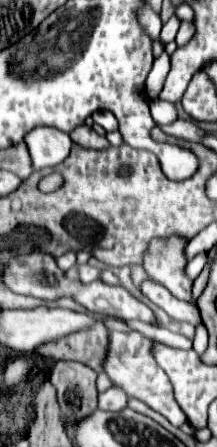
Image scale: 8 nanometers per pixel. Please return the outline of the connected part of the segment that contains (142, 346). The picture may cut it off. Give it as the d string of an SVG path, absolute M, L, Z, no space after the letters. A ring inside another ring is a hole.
M110 331L108 353L106 353L102 369L110 375L110 379L116 383L116 387L120 387L128 393L128 397L136 397L136 399L144 401L148 407L162 413L174 427L180 427L186 421L186 417L172 395L172 385L168 381L168 375L160 369L160 365L156 365L156 359L152 357L152 343L154 343L152 339L144 337L138 331L128 331L128 333Z

